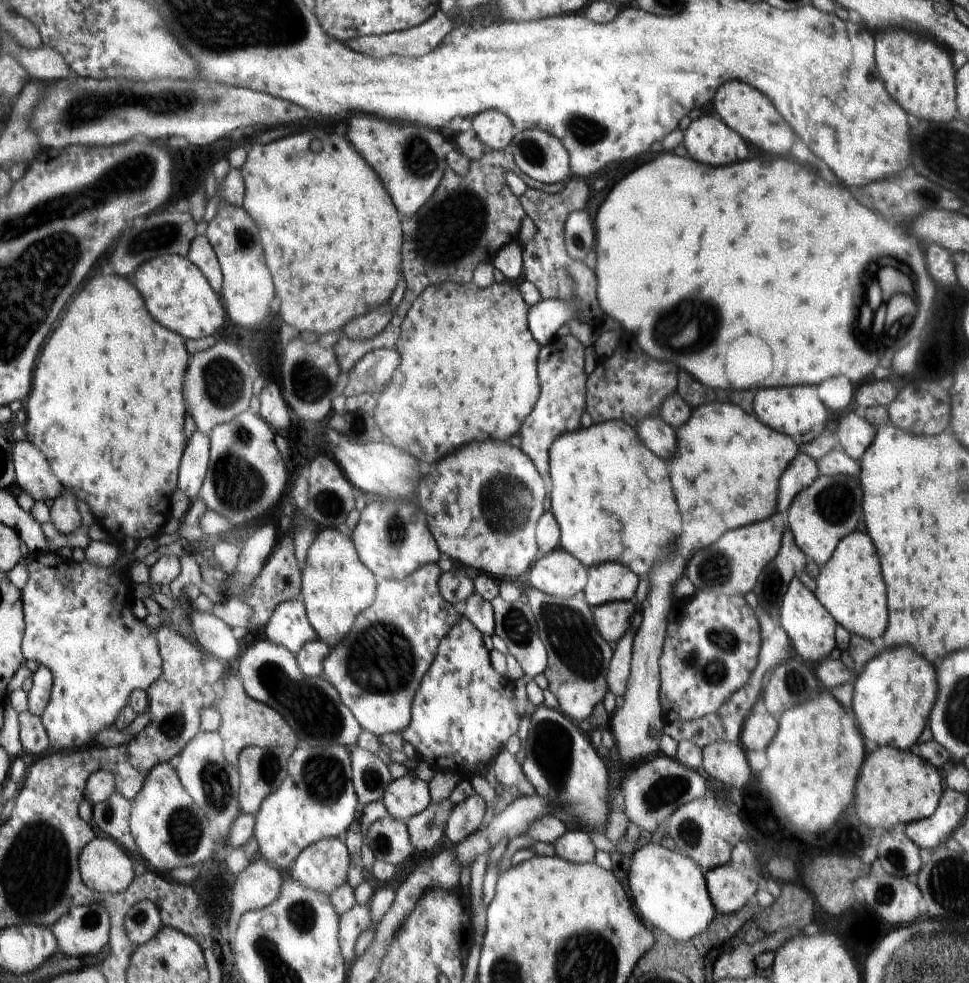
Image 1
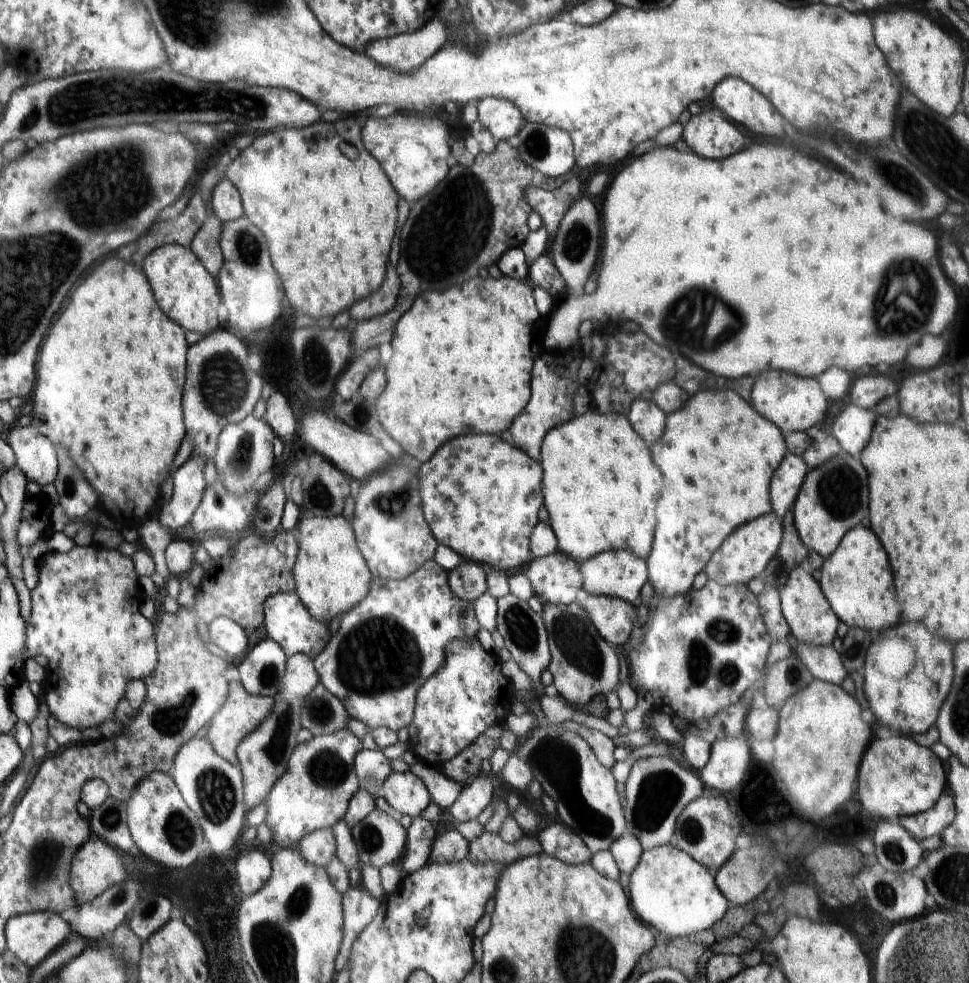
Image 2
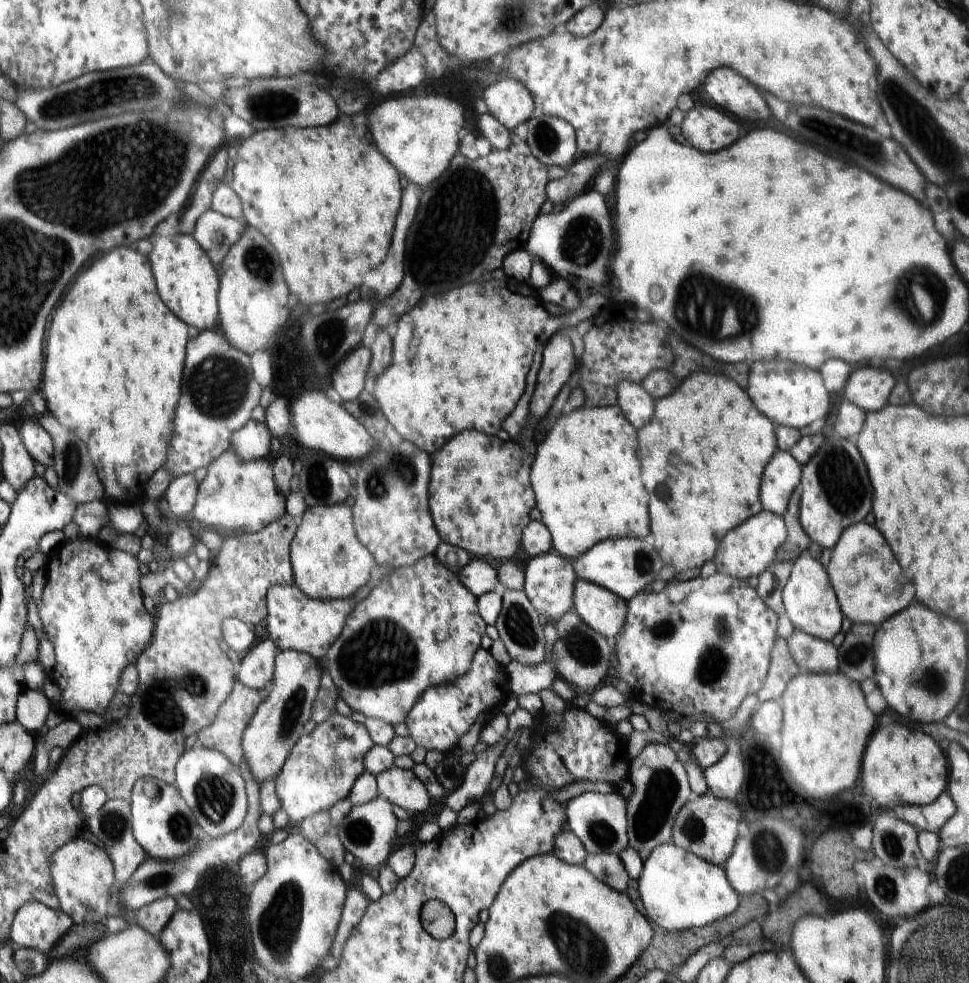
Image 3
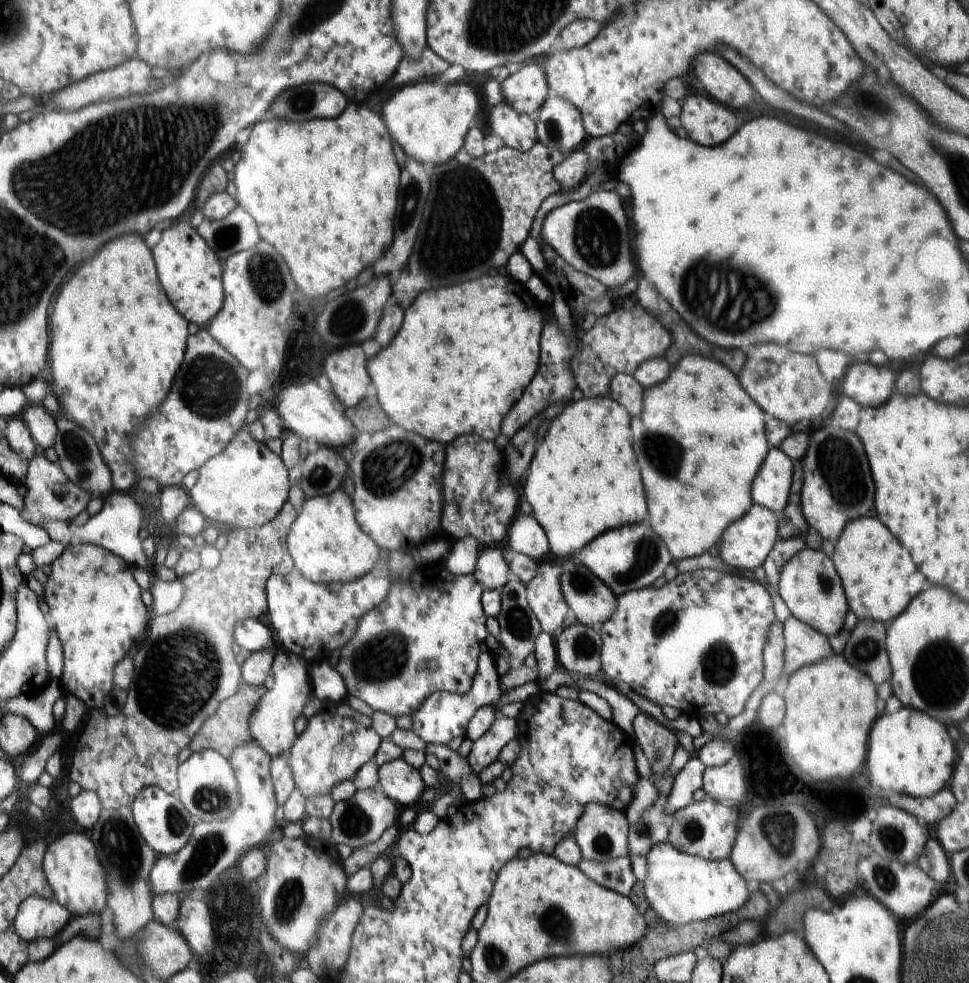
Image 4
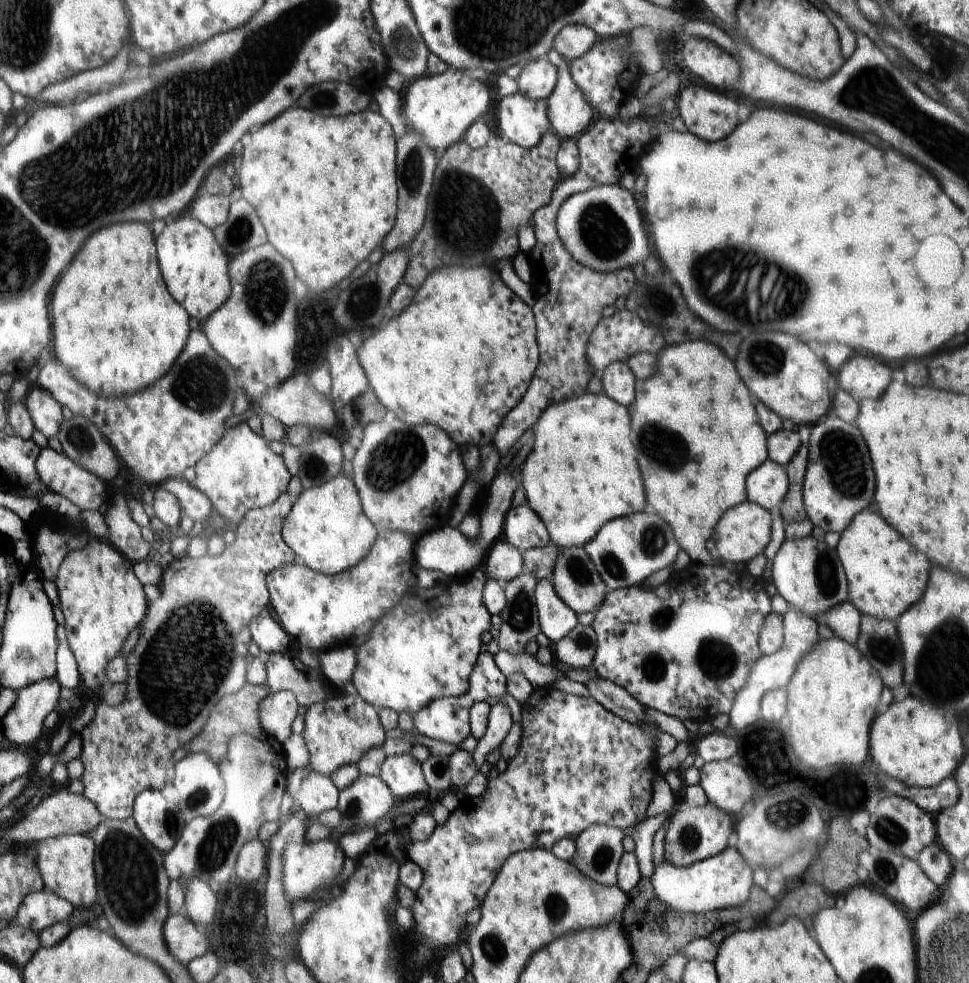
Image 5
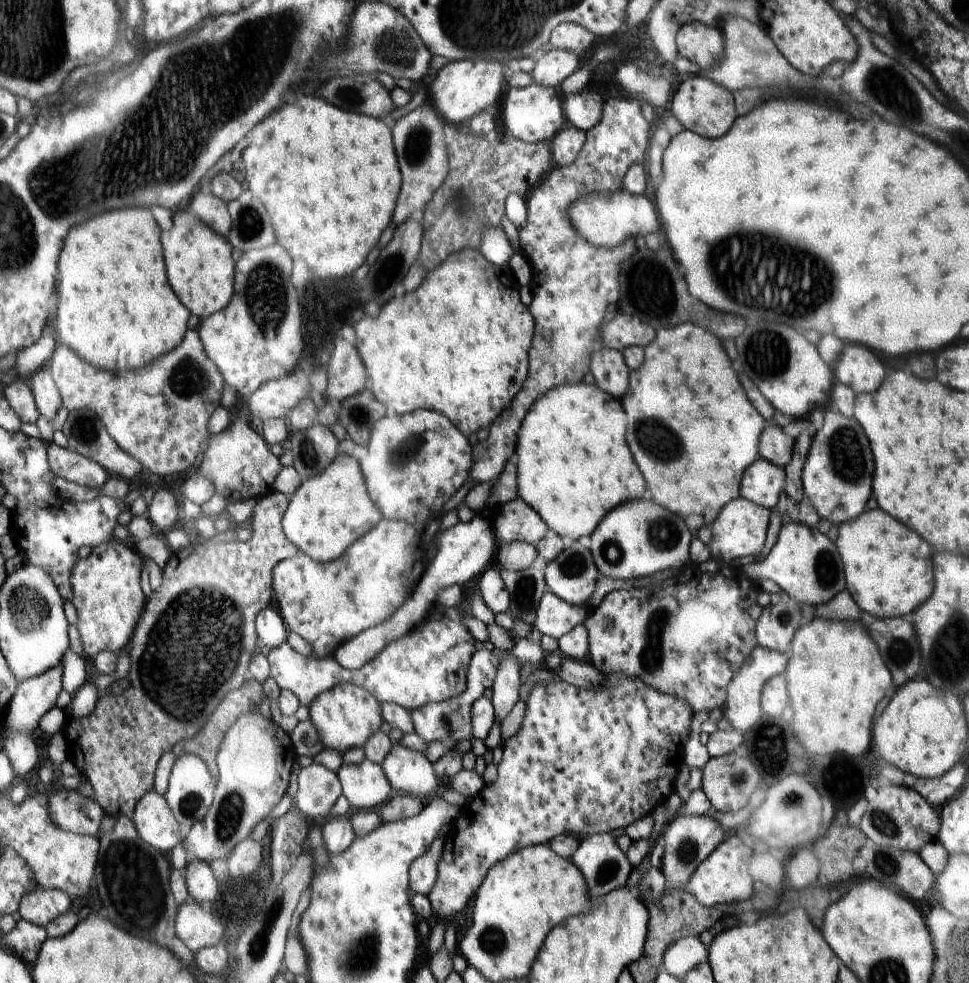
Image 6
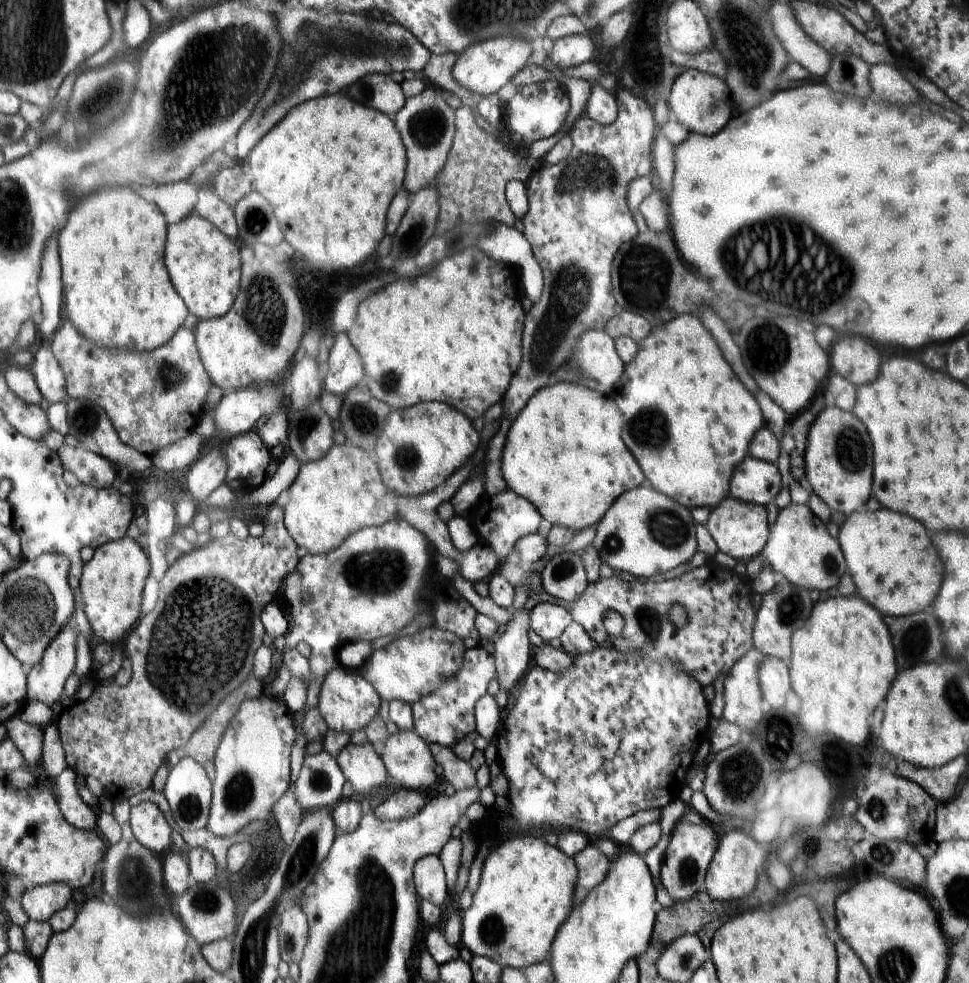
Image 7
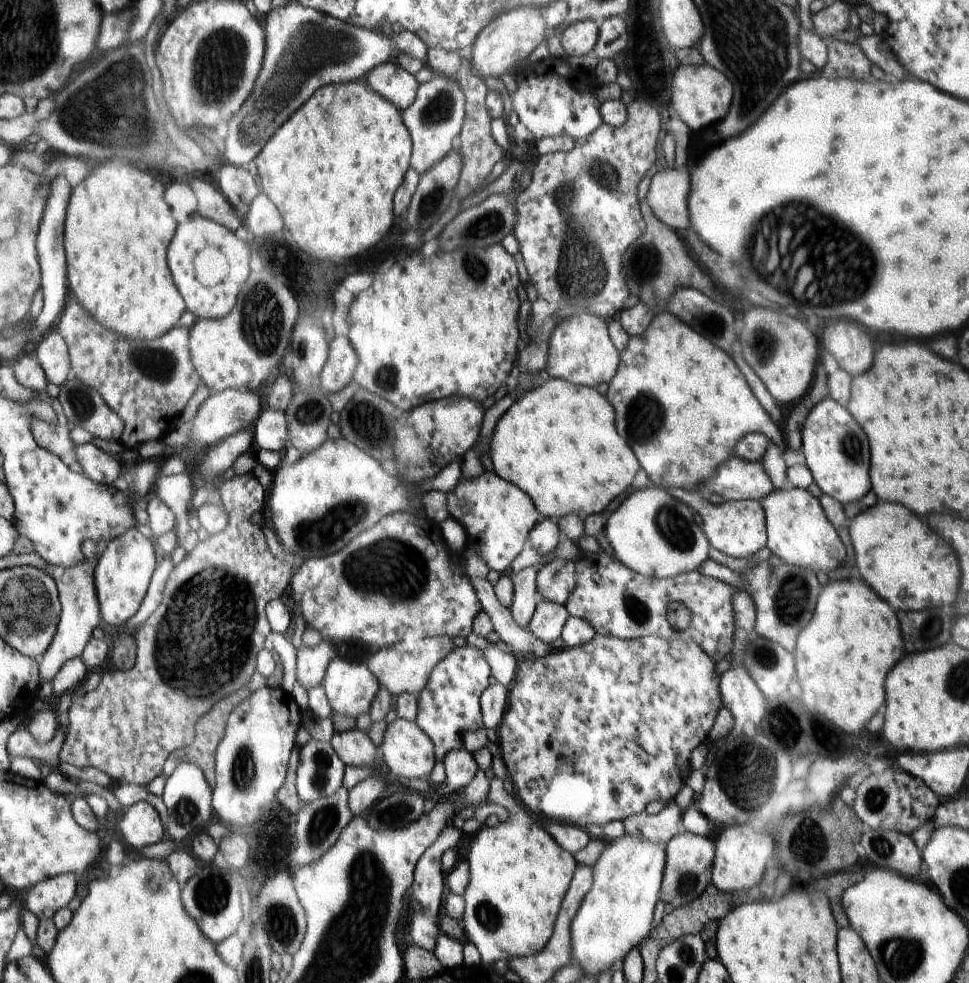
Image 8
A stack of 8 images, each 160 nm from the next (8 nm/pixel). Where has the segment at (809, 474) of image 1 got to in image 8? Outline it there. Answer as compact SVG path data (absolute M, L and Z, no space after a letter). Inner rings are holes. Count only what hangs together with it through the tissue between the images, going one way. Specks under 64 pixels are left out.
M735 455L720 464L715 476L706 480L698 492L721 496L725 500L763 500L775 486L760 463L744 461Z

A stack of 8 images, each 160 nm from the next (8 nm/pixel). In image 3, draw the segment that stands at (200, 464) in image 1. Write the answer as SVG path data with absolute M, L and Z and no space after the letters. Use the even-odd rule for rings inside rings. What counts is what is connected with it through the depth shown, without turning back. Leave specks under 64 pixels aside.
M193 473L180 475L170 485L166 498L171 512L178 520L192 519L191 512L196 502L197 486Z

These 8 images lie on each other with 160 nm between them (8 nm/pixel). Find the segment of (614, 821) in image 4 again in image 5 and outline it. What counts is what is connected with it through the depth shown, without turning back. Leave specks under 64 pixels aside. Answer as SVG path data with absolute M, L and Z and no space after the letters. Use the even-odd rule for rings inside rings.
M608 824L589 827L575 838L576 851L572 863L597 884L615 887L625 854L624 838L622 829Z

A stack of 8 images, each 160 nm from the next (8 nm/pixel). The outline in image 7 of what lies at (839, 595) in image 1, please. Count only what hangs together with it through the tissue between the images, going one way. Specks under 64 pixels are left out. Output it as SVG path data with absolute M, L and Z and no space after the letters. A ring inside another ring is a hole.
M880 508L876 512L852 512L846 517L846 522L840 527L838 534L839 544L842 546L843 556L846 558L847 570L852 576L857 593L868 604L878 608L880 612L890 616L915 615L916 612L926 611L933 606L944 580L944 562L938 556L936 548L932 546L924 526L900 512L892 512L886 508Z

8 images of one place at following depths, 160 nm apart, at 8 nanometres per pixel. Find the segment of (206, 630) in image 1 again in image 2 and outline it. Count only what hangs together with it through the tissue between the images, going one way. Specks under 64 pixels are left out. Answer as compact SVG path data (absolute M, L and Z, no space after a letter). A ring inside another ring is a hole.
M219 616L207 624L209 641L214 642L220 650L226 652L228 658L240 656L248 646L244 628L232 619Z

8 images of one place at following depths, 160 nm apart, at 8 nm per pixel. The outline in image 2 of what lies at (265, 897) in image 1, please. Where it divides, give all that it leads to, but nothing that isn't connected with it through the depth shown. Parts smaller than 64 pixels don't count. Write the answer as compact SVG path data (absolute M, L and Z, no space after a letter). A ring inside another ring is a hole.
M256 850L240 856L234 868L238 886L246 896L258 892L269 881L272 872L270 859Z

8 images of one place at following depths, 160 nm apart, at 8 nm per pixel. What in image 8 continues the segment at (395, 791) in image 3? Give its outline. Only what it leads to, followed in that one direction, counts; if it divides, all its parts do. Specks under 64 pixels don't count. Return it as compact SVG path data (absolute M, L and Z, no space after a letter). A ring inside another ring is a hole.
M397 718L392 724L387 725L380 747L380 758L387 773L395 778L404 777L406 780L429 779L430 772L437 763L434 762L434 742L416 722L404 720L404 718Z

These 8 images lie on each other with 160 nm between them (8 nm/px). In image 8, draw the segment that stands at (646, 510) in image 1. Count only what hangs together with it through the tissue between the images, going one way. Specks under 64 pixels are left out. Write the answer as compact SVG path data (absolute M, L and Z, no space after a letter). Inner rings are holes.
M540 372L544 383L538 388L526 391L508 411L496 422L488 453L492 458L494 473L519 486L535 501L536 508L547 518L583 514L587 516L604 514L602 510L630 488L634 474L640 464L632 454L630 446L618 436L614 426L614 408L610 402L588 386L572 386L563 379L550 377Z

